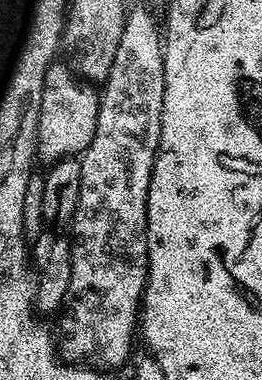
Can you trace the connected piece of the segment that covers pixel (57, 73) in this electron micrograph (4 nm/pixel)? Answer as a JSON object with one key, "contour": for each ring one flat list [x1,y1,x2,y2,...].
{"contour":[[51,62,43,77,43,93,39,98,36,116,38,137,36,151,46,161,81,156,95,133,98,116,99,92,89,82,83,81,70,70,65,62]]}

